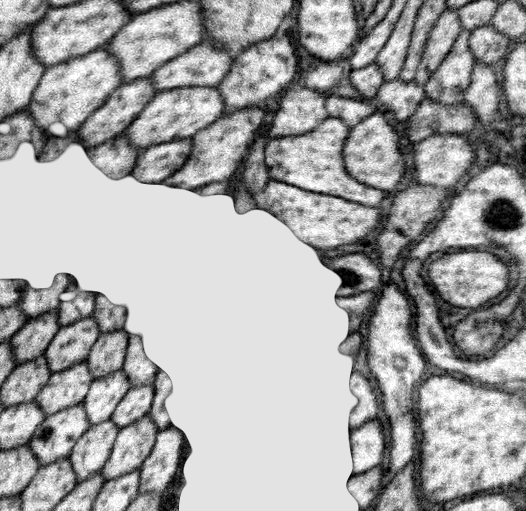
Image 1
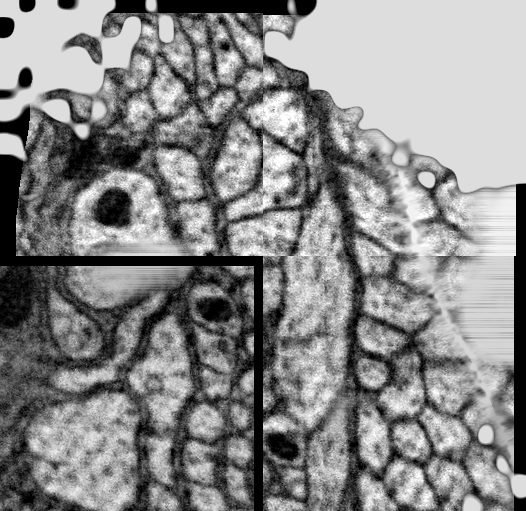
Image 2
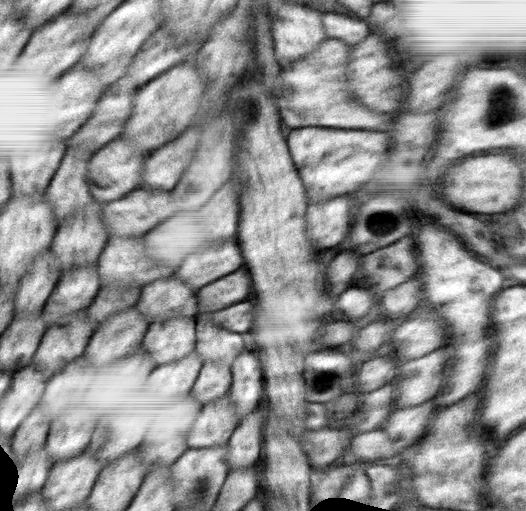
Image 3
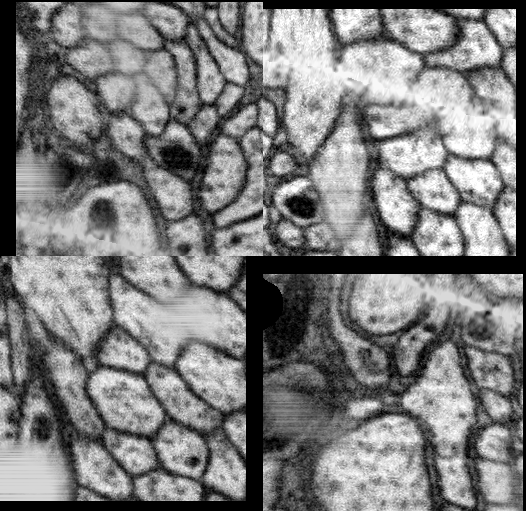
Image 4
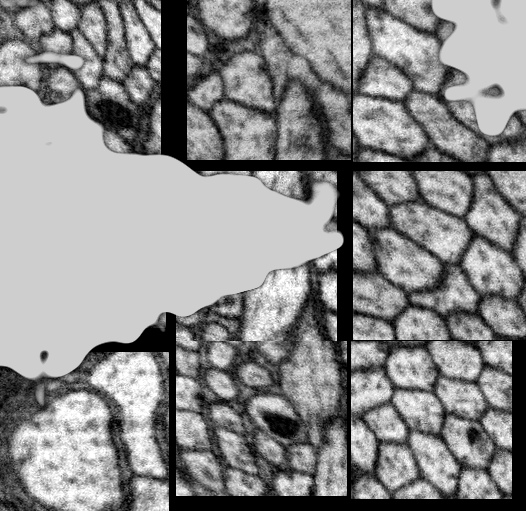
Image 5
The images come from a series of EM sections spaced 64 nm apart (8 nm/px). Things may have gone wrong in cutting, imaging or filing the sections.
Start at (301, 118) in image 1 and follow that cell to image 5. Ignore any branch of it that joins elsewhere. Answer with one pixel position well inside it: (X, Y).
(247, 82)

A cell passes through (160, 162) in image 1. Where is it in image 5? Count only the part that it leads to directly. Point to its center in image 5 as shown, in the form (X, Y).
(394, 184)

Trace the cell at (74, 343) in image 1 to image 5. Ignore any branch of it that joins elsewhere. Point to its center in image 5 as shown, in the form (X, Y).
(458, 360)

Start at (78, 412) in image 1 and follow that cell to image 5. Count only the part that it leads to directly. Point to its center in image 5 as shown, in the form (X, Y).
(467, 438)

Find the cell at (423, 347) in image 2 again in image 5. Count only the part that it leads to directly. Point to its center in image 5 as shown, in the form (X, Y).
(421, 332)

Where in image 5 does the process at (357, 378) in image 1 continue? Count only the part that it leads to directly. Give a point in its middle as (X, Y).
(183, 392)

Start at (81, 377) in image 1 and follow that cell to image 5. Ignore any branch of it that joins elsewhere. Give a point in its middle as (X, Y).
(462, 398)

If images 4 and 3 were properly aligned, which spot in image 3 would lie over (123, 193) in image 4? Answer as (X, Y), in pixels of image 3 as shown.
(475, 79)

